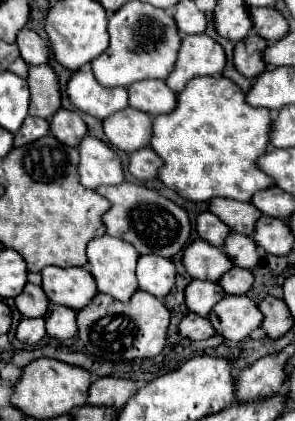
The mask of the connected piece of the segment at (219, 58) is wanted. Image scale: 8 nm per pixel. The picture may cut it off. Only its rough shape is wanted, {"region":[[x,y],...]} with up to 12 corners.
{"region":[[206,34],[182,36],[164,80],[180,92],[196,76],[220,74],[226,56]]}

